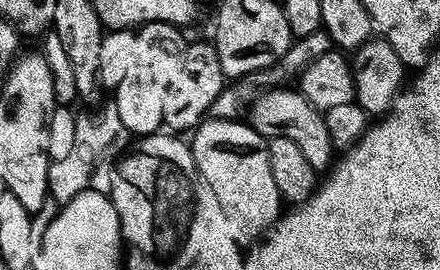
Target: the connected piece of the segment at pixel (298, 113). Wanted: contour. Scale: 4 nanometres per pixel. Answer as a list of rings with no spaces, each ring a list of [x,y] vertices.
[[[274,87],[271,91],[256,96],[250,107],[248,122],[256,129],[256,133],[260,133],[268,141],[276,137],[288,137],[296,141],[296,145],[300,145],[303,150],[304,157],[308,157],[308,165],[312,165],[316,173],[325,172],[335,158],[336,144],[328,133],[323,112],[313,107],[301,90],[289,91],[286,87]]]

